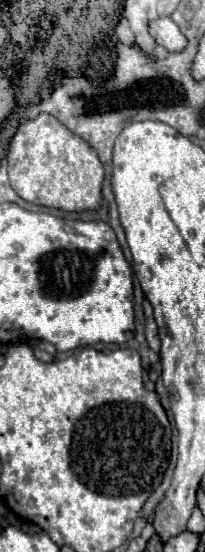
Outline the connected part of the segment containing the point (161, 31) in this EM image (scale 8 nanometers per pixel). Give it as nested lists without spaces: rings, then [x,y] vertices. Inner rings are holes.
[[[160,17],[148,25],[154,41],[168,51],[182,51],[186,47],[186,37],[180,33],[176,23],[170,17]]]

